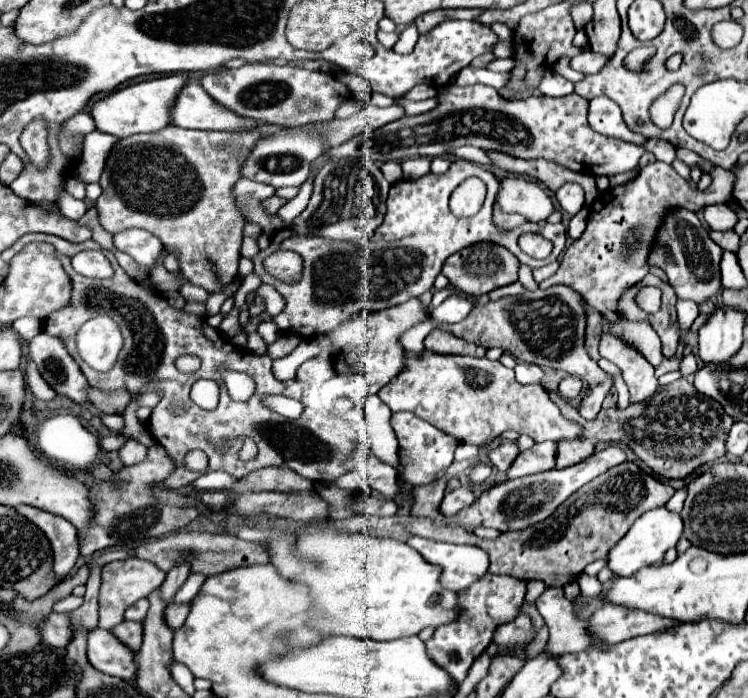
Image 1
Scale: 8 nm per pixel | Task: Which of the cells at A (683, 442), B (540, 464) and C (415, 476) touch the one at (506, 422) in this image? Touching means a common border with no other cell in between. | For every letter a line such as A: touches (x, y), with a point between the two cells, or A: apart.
A: touches (568, 418)
B: touches (548, 440)
C: touches (429, 423)

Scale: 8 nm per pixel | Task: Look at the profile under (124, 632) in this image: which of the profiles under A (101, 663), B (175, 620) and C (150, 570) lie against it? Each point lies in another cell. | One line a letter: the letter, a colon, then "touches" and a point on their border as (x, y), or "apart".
A: touches (122, 642)
B: apart
C: touches (117, 624)

